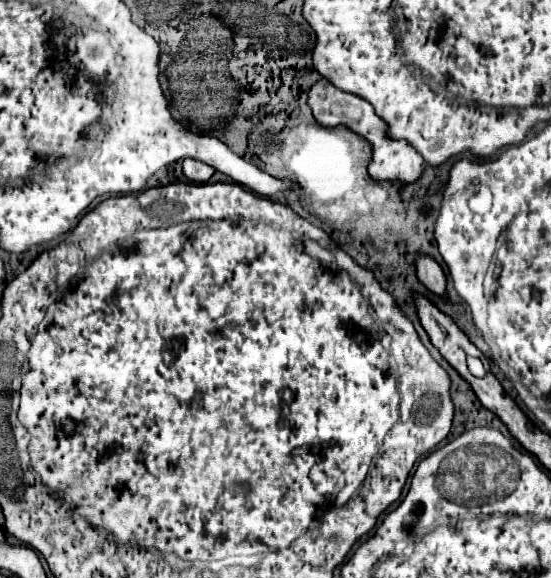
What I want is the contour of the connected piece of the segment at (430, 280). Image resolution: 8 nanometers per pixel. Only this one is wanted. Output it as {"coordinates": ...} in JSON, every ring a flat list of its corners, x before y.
{"coordinates":[[421,256,417,260,417,278,429,292,433,292,437,296,443,296,447,292,445,290,445,274,443,274,441,266,429,256]]}

